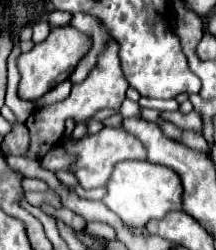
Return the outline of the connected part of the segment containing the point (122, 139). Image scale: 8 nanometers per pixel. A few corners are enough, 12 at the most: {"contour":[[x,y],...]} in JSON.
{"contour":[[127,131],[63,139],[81,187],[103,187],[115,163],[143,159]]}

